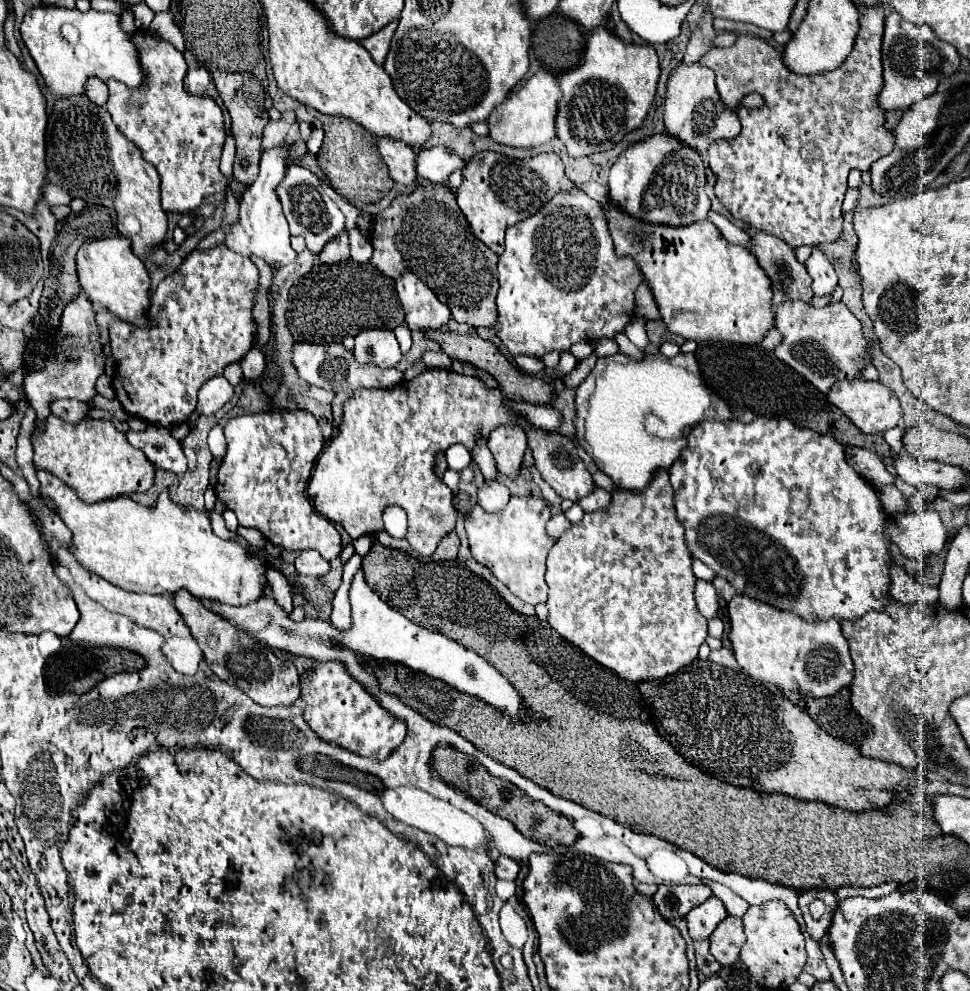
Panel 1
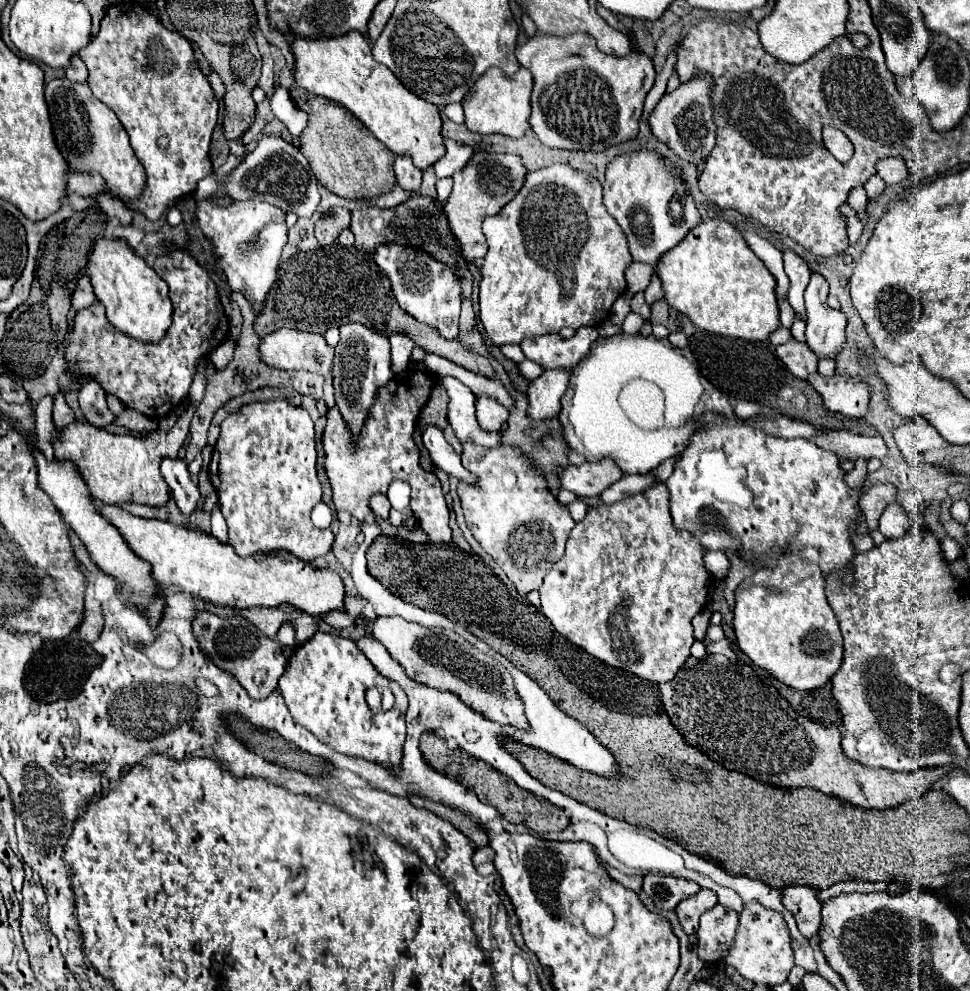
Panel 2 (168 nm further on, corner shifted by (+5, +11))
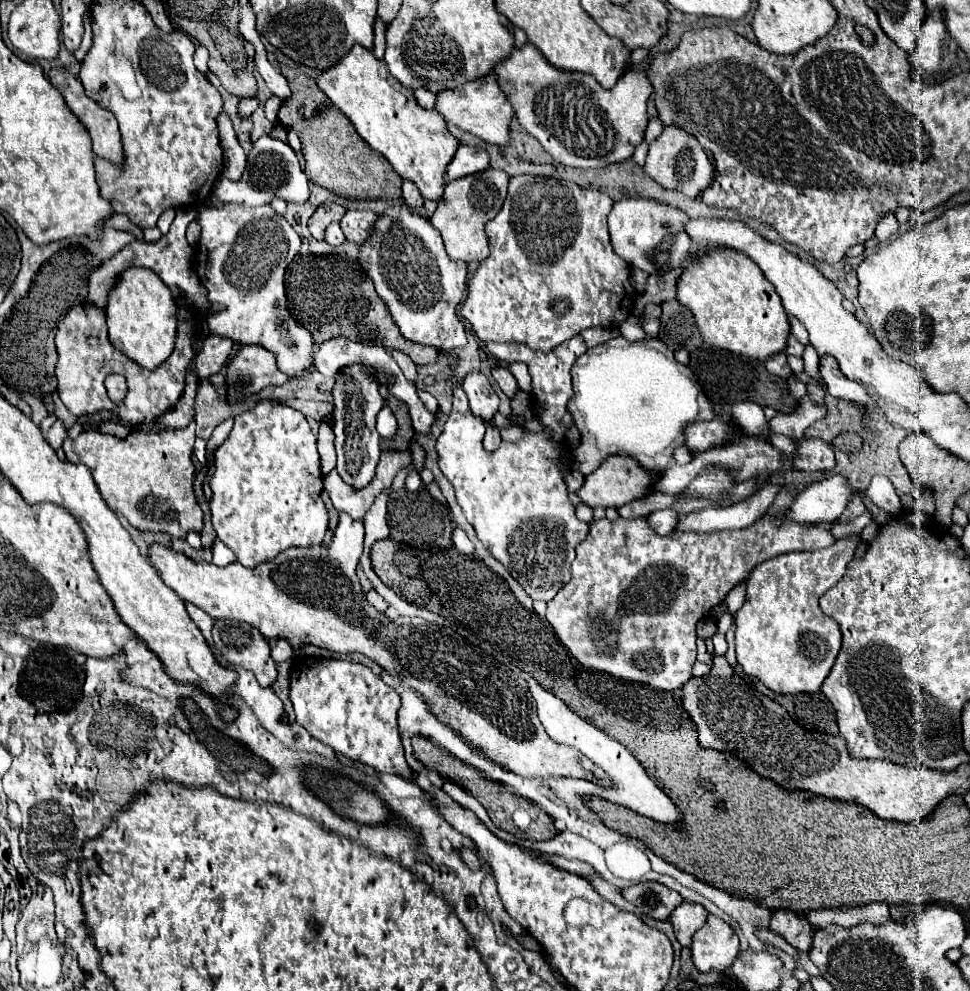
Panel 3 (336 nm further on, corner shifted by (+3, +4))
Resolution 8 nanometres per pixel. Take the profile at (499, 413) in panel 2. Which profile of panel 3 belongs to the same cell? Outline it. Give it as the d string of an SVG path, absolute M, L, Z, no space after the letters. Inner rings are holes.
M470 373L466 375L462 389L470 399L470 411L484 423L492 423L494 413L498 413L500 399L494 393L490 381L482 373Z

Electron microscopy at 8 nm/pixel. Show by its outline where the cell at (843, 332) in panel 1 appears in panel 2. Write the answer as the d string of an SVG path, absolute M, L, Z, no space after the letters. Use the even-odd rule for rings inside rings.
M792 340L788 344L778 346L776 354L796 378L806 380L812 372L816 372L818 360L816 360L816 356L812 354L812 350L806 344L800 344L800 342Z

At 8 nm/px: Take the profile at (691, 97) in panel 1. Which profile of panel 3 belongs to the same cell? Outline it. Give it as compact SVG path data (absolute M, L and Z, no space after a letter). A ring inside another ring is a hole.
M664 125L662 135L658 139L654 139L650 143L650 151L644 163L644 171L658 181L662 187L666 189L676 189L682 191L688 197L696 197L700 195L714 179L714 167L706 155L706 149L700 145L700 141L684 131L682 127L672 127L672 125Z

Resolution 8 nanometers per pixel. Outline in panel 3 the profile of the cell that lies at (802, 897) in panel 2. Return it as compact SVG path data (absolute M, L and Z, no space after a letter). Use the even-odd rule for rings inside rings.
M778 909L778 911L774 911L770 923L772 923L774 931L778 931L778 935L782 935L792 947L796 947L802 953L810 951L812 927L802 915L796 915L790 909Z

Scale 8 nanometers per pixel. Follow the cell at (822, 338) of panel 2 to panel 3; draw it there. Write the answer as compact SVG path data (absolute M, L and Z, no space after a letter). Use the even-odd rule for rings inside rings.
M830 355L820 357L820 375L822 375L830 395L834 395L838 399L854 401L854 403L862 405L866 409L866 413L870 413L876 407L876 403L870 397L866 397L866 391L862 385L846 379L846 375L842 375L838 361L834 357L830 357Z

